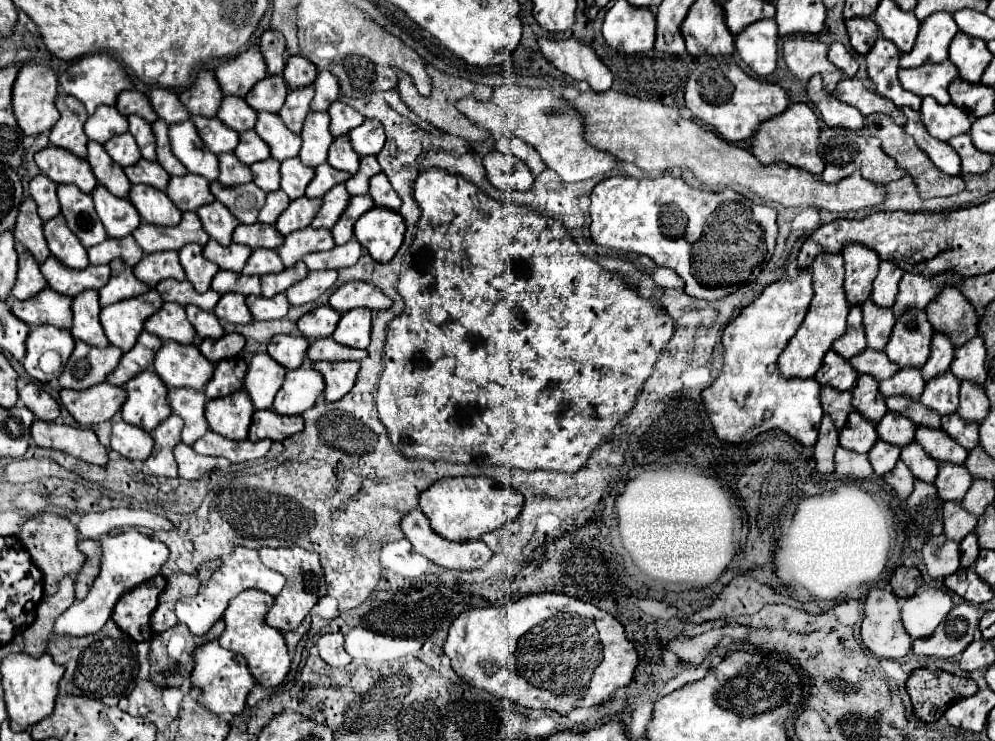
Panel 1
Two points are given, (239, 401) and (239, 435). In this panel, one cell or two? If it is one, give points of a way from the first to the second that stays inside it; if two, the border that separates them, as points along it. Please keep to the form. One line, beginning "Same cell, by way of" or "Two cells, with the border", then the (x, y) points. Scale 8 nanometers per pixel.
Same cell, by way of (245, 413)

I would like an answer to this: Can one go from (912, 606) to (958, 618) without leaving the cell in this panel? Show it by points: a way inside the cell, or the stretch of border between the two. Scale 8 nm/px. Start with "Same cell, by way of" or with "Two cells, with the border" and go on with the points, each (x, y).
Two cells, with the border (912, 640), (930, 637), (939, 626), (939, 623), (945, 620), (945, 617), (951, 612), (954, 605)

